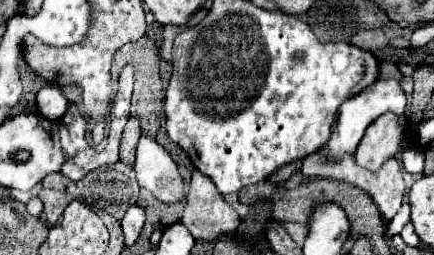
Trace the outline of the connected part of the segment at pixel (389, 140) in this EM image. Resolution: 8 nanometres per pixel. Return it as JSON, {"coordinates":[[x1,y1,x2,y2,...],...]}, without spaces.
{"coordinates":[[381,114,365,132,363,140,355,150,355,160,367,170,377,170,389,158,395,158,403,148,403,130,397,114]]}

